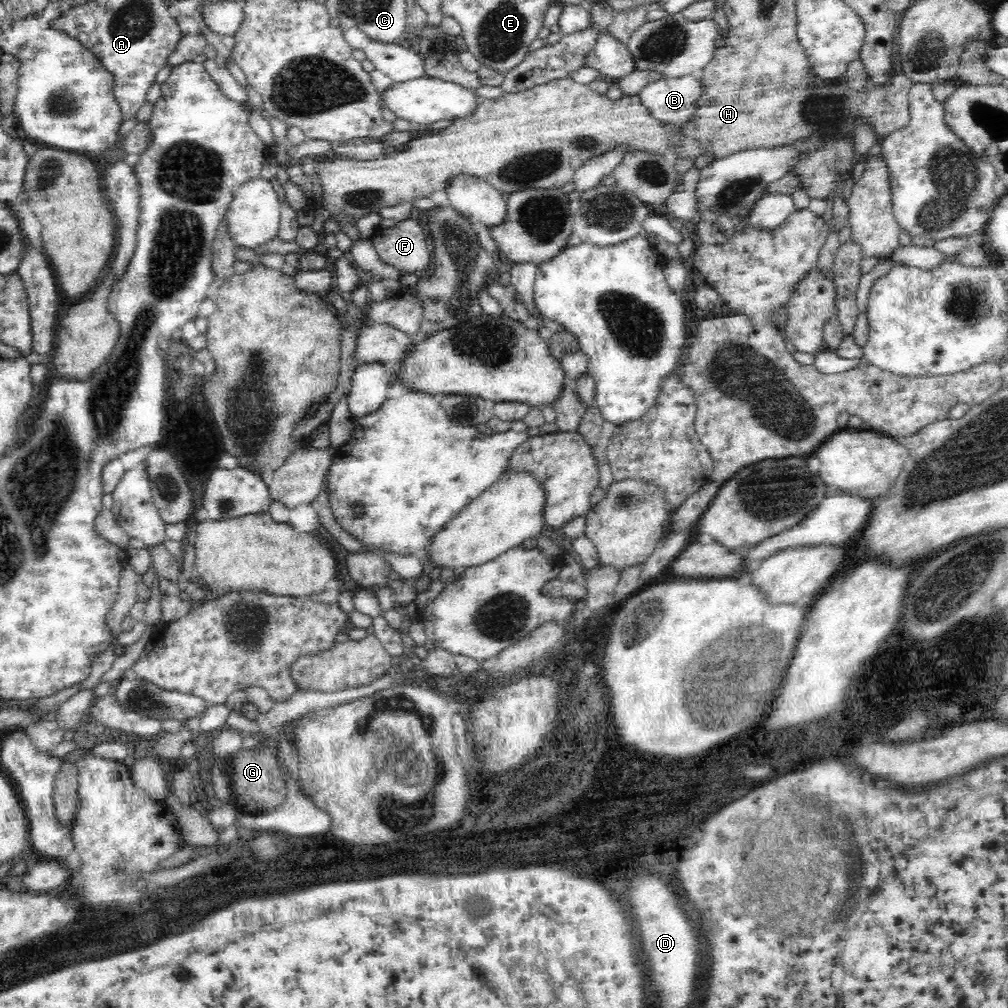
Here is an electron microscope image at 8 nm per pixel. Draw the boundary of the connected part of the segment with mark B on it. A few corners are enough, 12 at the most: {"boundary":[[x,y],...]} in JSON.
{"boundary":[[699,73],[656,79],[639,100],[679,131],[702,94]]}

